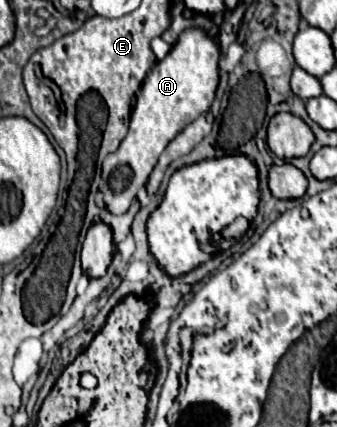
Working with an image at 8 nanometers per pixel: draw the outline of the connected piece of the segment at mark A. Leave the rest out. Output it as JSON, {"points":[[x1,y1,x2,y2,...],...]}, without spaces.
{"points":[[190,27,184,33,180,33,170,53,164,59,160,59,146,75,132,111,130,131,120,143,118,151,110,153,102,165,102,191,106,195,104,201,114,215,128,211,128,207,136,199,136,191,148,181,148,175,158,163,158,157,164,151,164,147,188,123,192,123,198,115,210,109,218,87,218,57,218,43,212,37,208,37,204,29]]}

